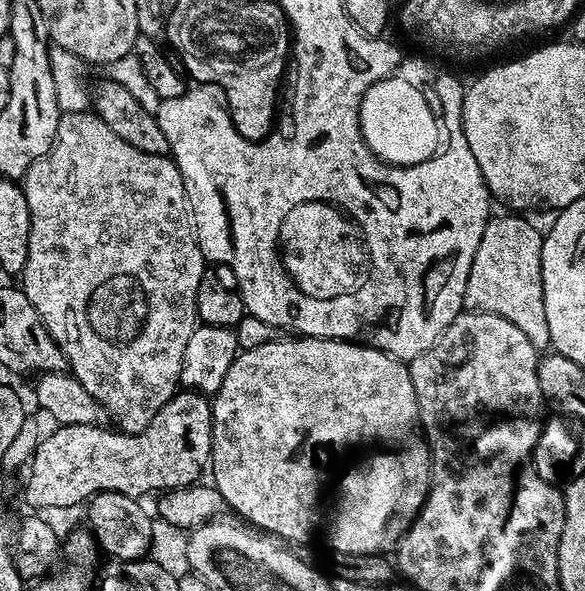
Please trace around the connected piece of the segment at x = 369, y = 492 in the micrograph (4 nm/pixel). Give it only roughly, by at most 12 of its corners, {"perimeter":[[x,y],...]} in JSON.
{"perimeter":[[240,351],[209,476],[278,538],[383,554],[431,456],[410,367]]}

